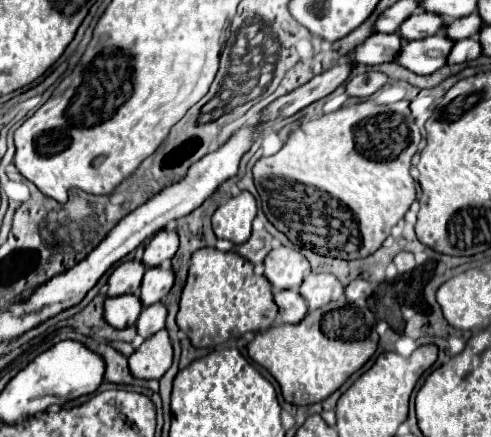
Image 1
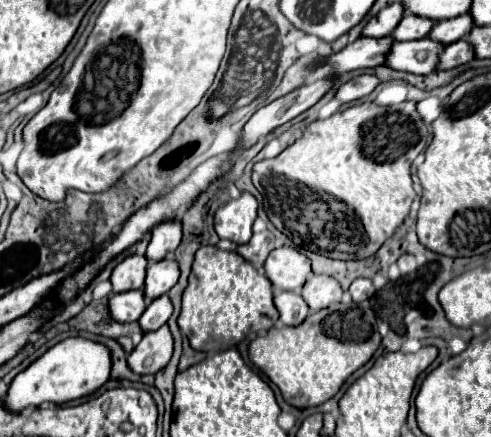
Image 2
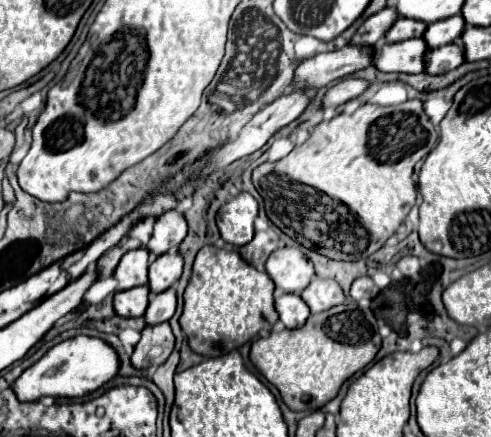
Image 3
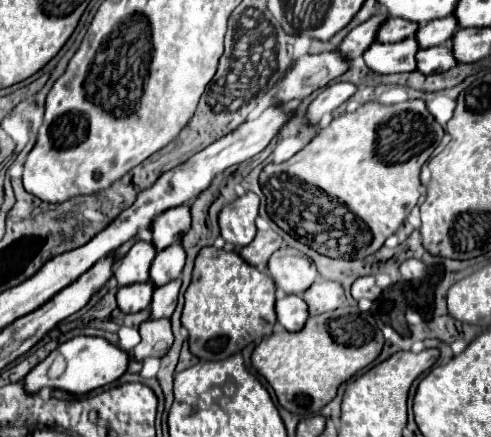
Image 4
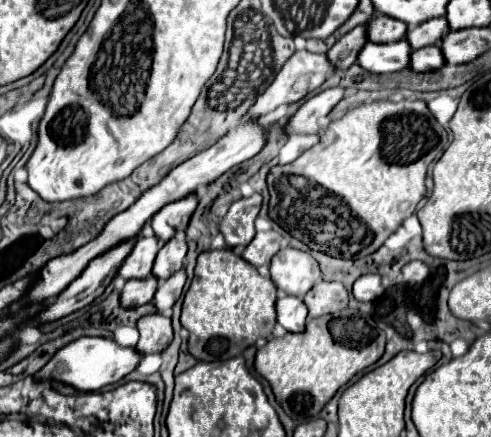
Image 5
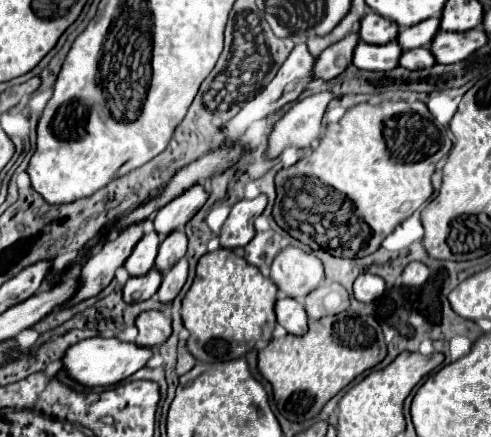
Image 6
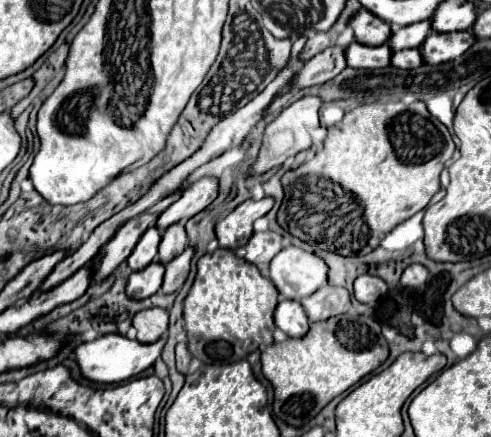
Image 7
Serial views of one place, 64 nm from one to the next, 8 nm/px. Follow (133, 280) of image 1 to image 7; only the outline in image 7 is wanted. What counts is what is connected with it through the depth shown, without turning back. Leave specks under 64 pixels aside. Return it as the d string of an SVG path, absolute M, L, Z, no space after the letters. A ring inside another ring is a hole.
M156 226L148 228L148 232L144 232L144 236L140 238L140 242L136 244L134 252L128 258L128 266L132 272L140 272L144 270L148 264L154 262L156 254L158 254L158 244L160 244L160 230Z

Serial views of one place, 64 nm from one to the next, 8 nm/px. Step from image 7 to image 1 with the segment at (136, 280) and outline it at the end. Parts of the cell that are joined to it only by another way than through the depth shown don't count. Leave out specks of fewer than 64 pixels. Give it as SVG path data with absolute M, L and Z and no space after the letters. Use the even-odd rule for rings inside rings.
M124 294L120 298L106 298L104 302L104 320L116 330L134 326L140 312L142 312L142 304L136 294Z

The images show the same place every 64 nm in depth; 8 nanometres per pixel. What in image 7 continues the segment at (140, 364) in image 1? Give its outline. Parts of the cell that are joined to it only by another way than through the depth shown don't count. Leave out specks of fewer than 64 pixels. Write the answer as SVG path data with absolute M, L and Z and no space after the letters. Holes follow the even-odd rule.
M148 308L144 312L138 312L134 316L134 328L138 330L138 342L156 342L168 332L168 312L162 308Z

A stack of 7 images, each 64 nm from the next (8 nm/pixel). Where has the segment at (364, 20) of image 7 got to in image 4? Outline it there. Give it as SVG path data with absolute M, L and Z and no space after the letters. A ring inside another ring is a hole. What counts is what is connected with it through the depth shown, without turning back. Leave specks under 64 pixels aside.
M388 18L376 36L380 42L400 42L408 36L414 36L416 30L418 30L418 24L412 24L408 20L400 20L400 18Z

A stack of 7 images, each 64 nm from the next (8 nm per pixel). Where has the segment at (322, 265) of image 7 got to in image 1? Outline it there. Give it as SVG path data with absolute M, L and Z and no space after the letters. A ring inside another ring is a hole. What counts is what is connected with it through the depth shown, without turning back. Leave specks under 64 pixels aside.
M274 248L264 260L264 276L274 286L274 290L298 288L304 276L310 272L308 260L294 248Z

